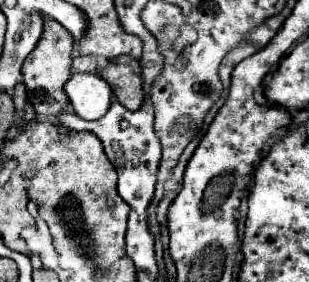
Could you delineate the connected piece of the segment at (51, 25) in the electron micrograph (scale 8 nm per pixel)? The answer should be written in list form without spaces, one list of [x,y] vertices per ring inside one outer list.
[[[47,20],[41,42],[27,56],[27,60],[23,64],[23,80],[25,80],[25,86],[27,86],[29,102],[33,104],[37,114],[47,116],[51,120],[57,120],[61,116],[63,108],[69,106],[69,98],[67,98],[63,86],[71,78],[69,68],[71,68],[71,62],[73,62],[73,46],[75,46],[73,36],[63,26],[59,26],[59,22],[55,22],[55,20]]]

